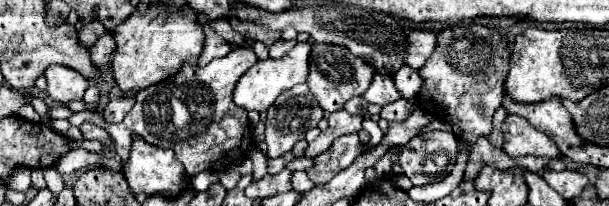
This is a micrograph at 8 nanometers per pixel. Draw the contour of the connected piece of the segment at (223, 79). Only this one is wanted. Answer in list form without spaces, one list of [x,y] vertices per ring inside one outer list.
[[[236,48],[224,58],[214,58],[204,68],[184,62],[168,80],[140,90],[134,108],[120,124],[108,124],[96,112],[74,112],[68,120],[74,126],[94,122],[108,130],[116,142],[116,156],[120,160],[128,158],[132,134],[138,134],[158,148],[174,150],[188,176],[196,176],[202,170],[224,170],[236,160],[242,160],[252,146],[250,120],[246,110],[234,104],[232,92],[240,76],[244,76],[256,62],[258,58],[252,48]]]

